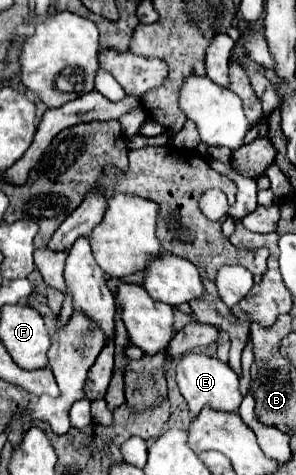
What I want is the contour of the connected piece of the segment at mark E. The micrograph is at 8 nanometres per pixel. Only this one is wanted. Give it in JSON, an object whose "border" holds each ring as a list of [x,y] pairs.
{"border":[[[188,352],[188,354],[180,356],[176,360],[176,382],[178,382],[178,388],[184,396],[184,400],[190,406],[192,414],[198,414],[204,404],[212,406],[214,410],[234,412],[234,410],[238,410],[238,406],[242,402],[242,396],[238,390],[238,376],[234,374],[234,370],[228,364],[220,362],[218,358],[212,358],[206,354]]]}

